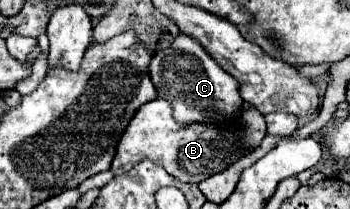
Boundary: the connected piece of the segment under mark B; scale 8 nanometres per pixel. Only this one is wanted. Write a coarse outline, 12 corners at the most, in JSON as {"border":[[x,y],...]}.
{"border":[[171,103],[137,109],[117,143],[113,175],[151,159],[201,183],[253,151],[263,115],[243,109],[235,131],[181,129]]}

